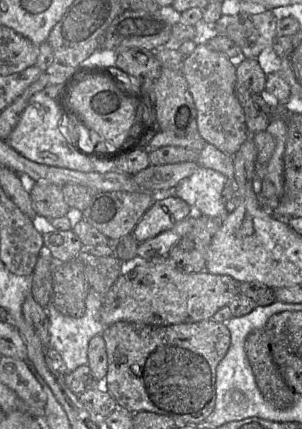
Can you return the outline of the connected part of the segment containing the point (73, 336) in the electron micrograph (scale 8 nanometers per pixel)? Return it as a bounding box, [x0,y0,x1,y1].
[47,289,106,373]

